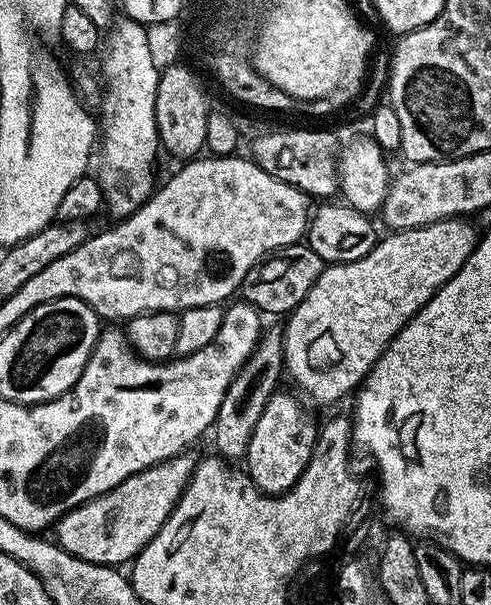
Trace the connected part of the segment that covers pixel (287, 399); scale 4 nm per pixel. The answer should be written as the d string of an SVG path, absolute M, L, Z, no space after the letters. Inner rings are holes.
M272 394L266 408L262 408L262 416L258 416L258 424L252 429L246 473L263 494L285 494L302 476L316 443L318 422L304 411L303 404L295 398L297 395L292 394Z

